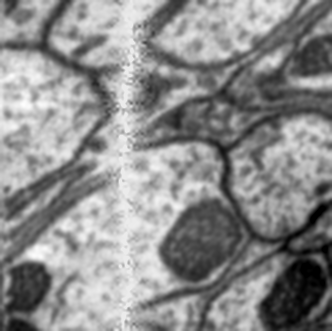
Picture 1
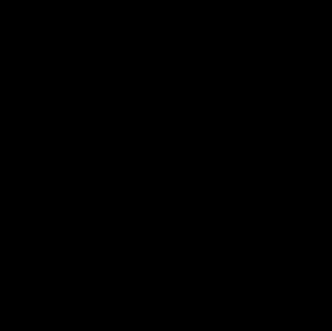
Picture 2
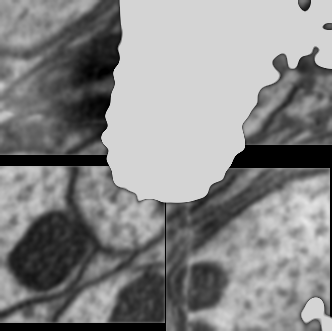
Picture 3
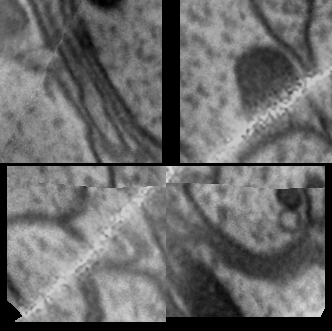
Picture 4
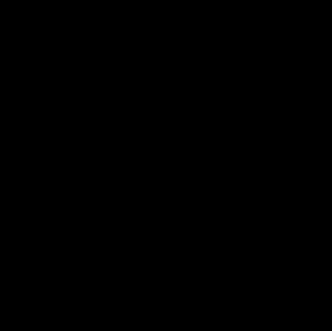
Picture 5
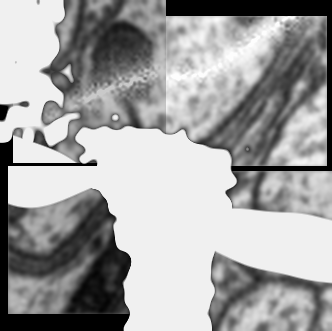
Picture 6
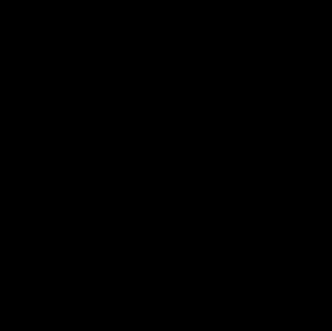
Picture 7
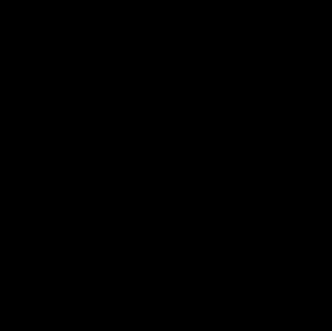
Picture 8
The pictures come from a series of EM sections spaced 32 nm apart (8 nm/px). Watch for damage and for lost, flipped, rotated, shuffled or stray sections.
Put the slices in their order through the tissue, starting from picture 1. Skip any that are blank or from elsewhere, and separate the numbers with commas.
1, 3, 4, 6

